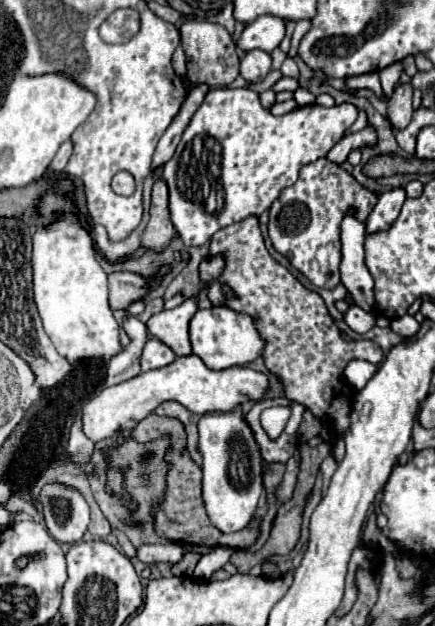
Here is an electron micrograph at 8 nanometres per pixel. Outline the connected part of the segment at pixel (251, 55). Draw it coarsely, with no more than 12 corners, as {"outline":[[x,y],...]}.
{"outline":[[250,50],[240,62],[246,82],[260,82],[272,66],[264,50]]}

